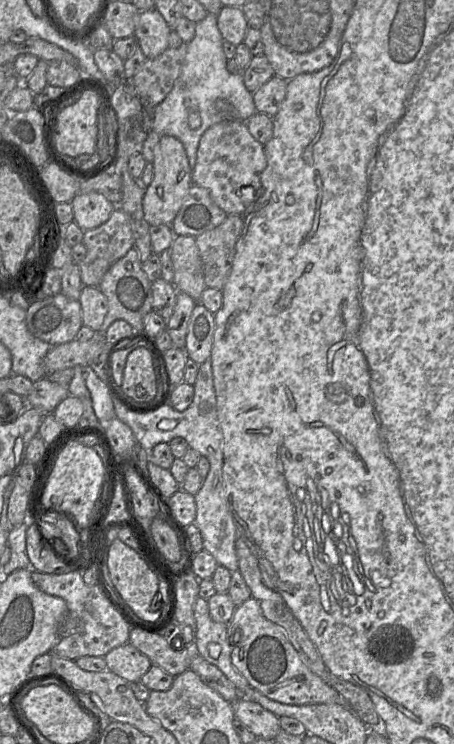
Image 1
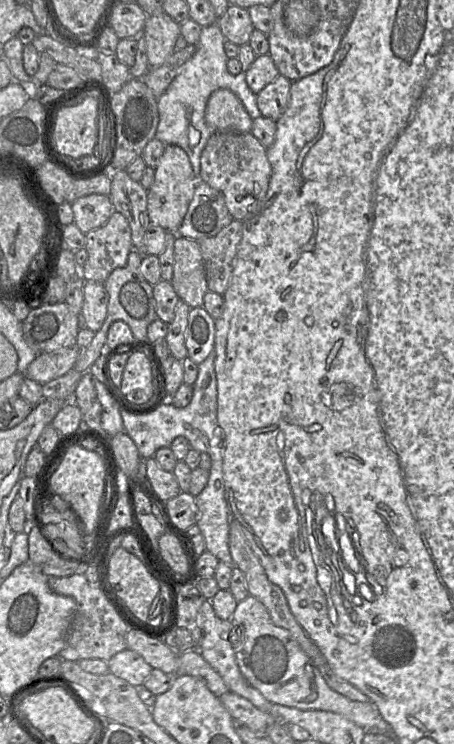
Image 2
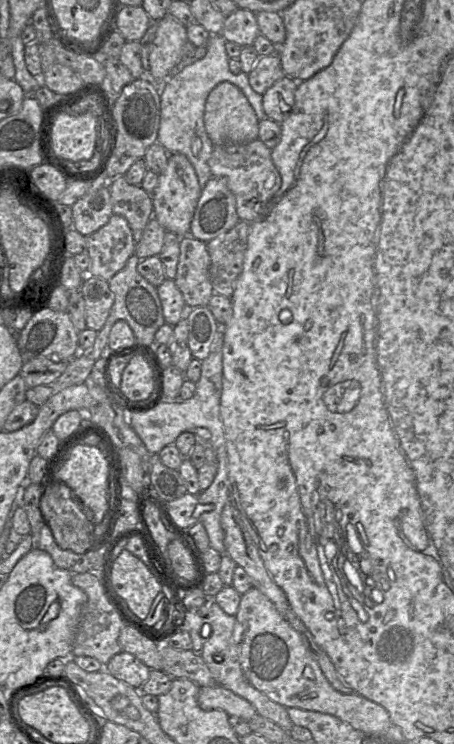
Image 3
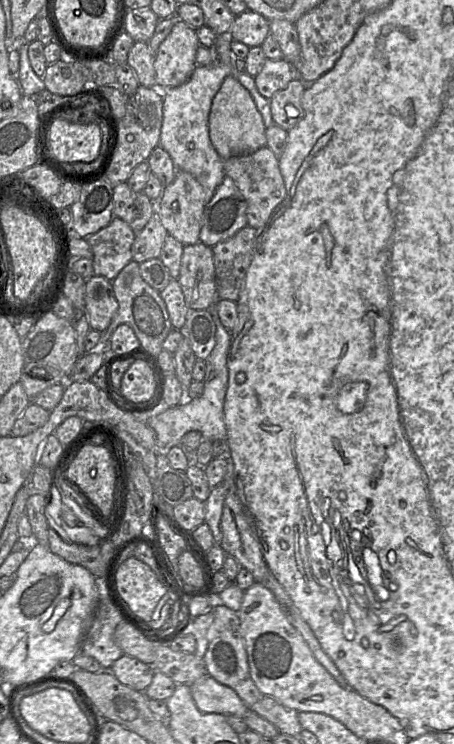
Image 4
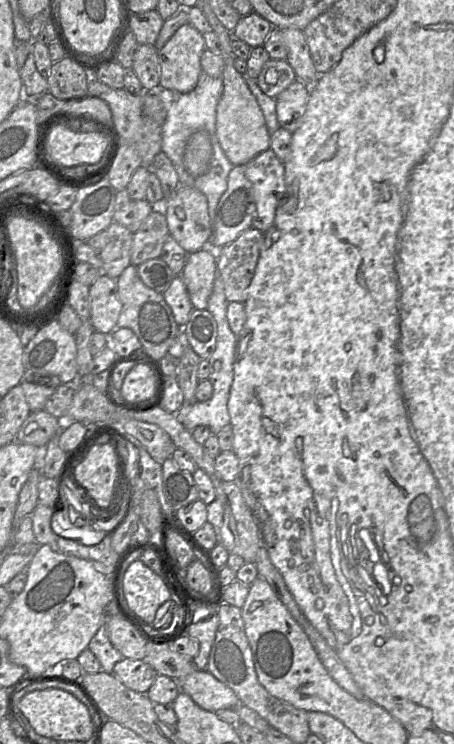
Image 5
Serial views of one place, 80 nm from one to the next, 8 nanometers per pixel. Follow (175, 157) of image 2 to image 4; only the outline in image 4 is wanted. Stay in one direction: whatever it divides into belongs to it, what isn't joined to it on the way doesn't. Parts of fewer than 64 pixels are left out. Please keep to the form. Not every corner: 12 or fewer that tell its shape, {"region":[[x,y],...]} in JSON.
{"region":[[176,170],[155,202],[169,235],[199,242],[205,191]]}

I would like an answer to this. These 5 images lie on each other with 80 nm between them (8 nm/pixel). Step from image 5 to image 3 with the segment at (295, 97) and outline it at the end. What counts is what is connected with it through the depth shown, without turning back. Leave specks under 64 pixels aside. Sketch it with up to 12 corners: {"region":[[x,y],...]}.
{"region":[[284,76],[263,95],[269,119],[292,112],[298,82]]}

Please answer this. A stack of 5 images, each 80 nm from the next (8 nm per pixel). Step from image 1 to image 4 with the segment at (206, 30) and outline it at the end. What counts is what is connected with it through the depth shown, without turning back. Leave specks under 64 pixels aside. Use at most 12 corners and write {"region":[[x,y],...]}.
{"region":[[219,61],[163,91],[159,145],[205,191],[225,176],[209,137],[213,98],[233,75],[265,127],[276,125],[255,79]]}

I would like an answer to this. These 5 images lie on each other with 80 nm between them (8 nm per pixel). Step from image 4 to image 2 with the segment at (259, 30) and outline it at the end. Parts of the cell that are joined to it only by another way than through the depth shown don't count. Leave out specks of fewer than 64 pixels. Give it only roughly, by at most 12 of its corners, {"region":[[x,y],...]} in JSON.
{"region":[[230,5],[218,23],[226,40],[249,43],[247,8]]}

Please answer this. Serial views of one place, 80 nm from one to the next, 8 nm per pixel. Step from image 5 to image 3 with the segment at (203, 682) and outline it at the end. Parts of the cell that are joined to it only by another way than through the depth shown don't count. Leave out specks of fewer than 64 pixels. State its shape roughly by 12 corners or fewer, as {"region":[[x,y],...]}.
{"region":[[221,685],[200,687],[203,710],[223,710],[246,721],[250,702]]}

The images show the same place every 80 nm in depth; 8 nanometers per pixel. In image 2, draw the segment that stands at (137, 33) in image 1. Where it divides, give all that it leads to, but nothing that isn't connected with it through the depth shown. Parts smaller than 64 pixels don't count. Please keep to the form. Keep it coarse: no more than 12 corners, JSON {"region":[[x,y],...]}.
{"region":[[161,12],[147,17],[142,34],[149,65],[175,52],[180,24]]}

